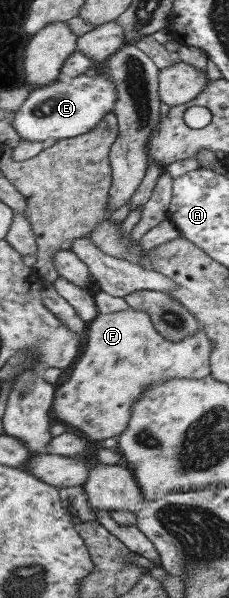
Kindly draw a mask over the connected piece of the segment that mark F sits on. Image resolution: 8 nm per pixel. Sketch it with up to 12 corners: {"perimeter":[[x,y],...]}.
{"perimeter":[[146,311],[102,313],[54,421],[120,435],[157,383],[212,375],[204,329],[166,339]]}

